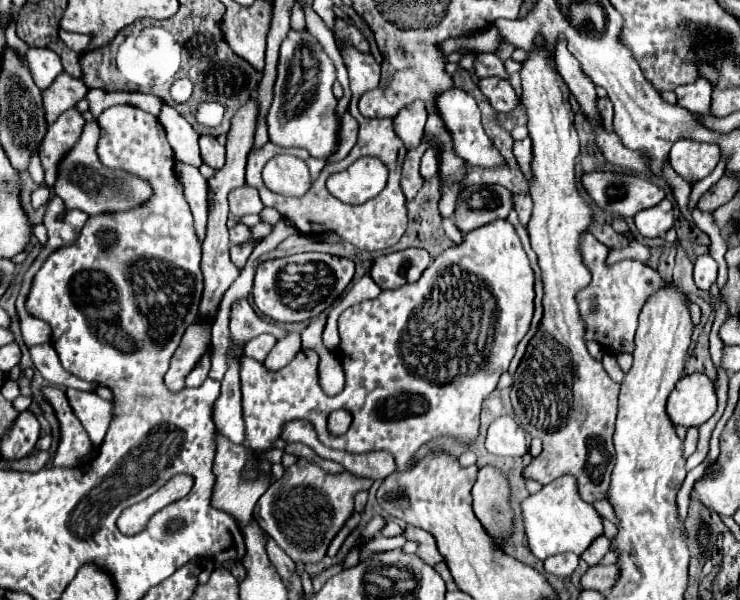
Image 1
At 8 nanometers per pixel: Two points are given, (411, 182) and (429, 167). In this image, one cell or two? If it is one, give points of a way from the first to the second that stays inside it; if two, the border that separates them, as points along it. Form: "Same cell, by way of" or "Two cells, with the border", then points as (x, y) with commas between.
Two cells, with the border (423, 177), (420, 174), (420, 164), (422, 161), (422, 156), (424, 156), (424, 152), (426, 152), (428, 148), (431, 148), (433, 144)

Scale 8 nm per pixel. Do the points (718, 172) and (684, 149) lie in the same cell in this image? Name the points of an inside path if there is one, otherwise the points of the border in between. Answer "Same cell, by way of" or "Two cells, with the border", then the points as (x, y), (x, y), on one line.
Two cells, with the border (695, 183), (698, 183), (699, 181), (703, 180), (708, 175), (710, 175), (712, 171), (716, 168), (721, 158)

